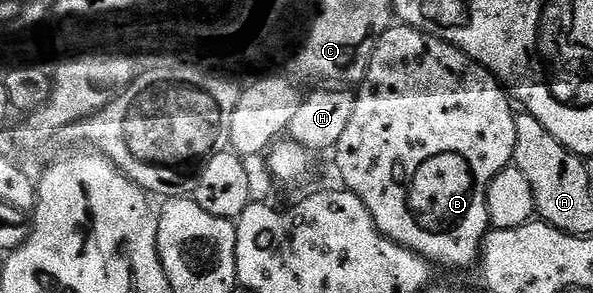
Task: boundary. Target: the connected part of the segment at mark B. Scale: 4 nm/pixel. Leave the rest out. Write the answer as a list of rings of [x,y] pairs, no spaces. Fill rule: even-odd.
[[[397,23],[373,46],[371,63],[355,94],[351,119],[331,153],[337,160],[340,184],[363,199],[383,236],[418,253],[430,266],[474,268],[485,234],[491,229],[487,215],[489,184],[499,171],[513,165],[515,155],[517,117],[508,92],[462,49]]]

